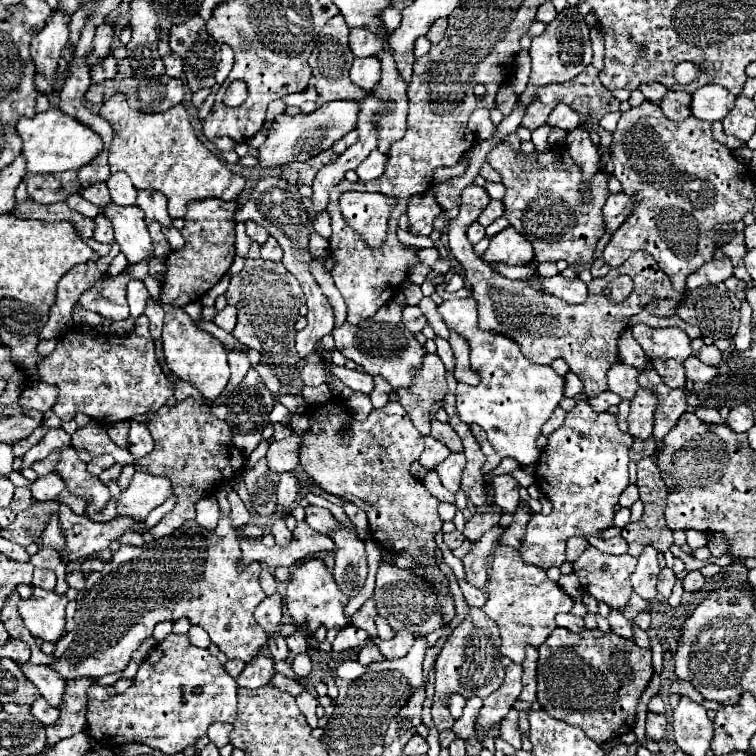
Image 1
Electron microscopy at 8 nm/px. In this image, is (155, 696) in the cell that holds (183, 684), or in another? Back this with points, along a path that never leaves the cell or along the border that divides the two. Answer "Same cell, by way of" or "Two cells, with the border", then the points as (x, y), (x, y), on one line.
Same cell, by way of (170, 681)

